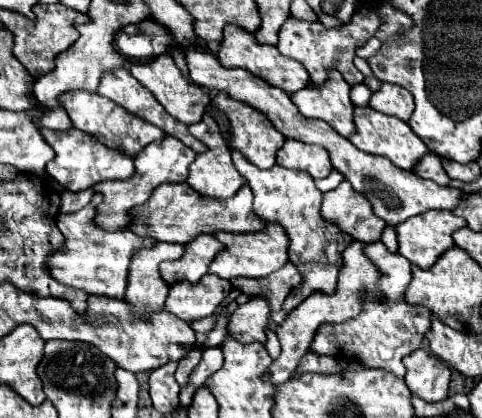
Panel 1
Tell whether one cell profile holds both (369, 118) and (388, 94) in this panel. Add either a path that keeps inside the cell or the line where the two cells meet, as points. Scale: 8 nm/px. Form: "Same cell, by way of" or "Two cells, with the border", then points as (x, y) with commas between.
Two cells, with the border (368, 106), (371, 109), (375, 109), (375, 111), (379, 111), (379, 113), (408, 122)

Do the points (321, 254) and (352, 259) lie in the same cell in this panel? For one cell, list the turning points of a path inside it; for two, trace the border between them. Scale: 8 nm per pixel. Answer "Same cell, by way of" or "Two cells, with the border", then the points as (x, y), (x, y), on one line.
Two cells, with the border (289, 312), (298, 307), (313, 293), (330, 295), (336, 291), (338, 274), (342, 265), (342, 254), (352, 243), (352, 240)

